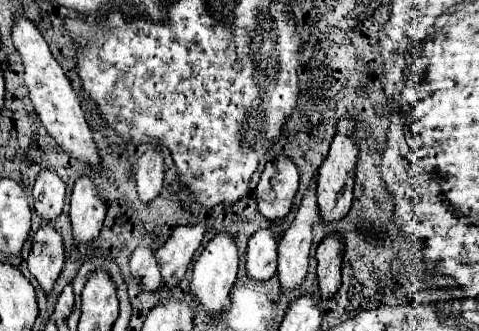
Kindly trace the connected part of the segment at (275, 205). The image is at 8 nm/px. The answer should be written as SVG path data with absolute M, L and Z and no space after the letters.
M279 157L279 159L269 161L255 189L259 211L269 221L283 219L293 205L297 183L299 183L299 175L291 159Z

